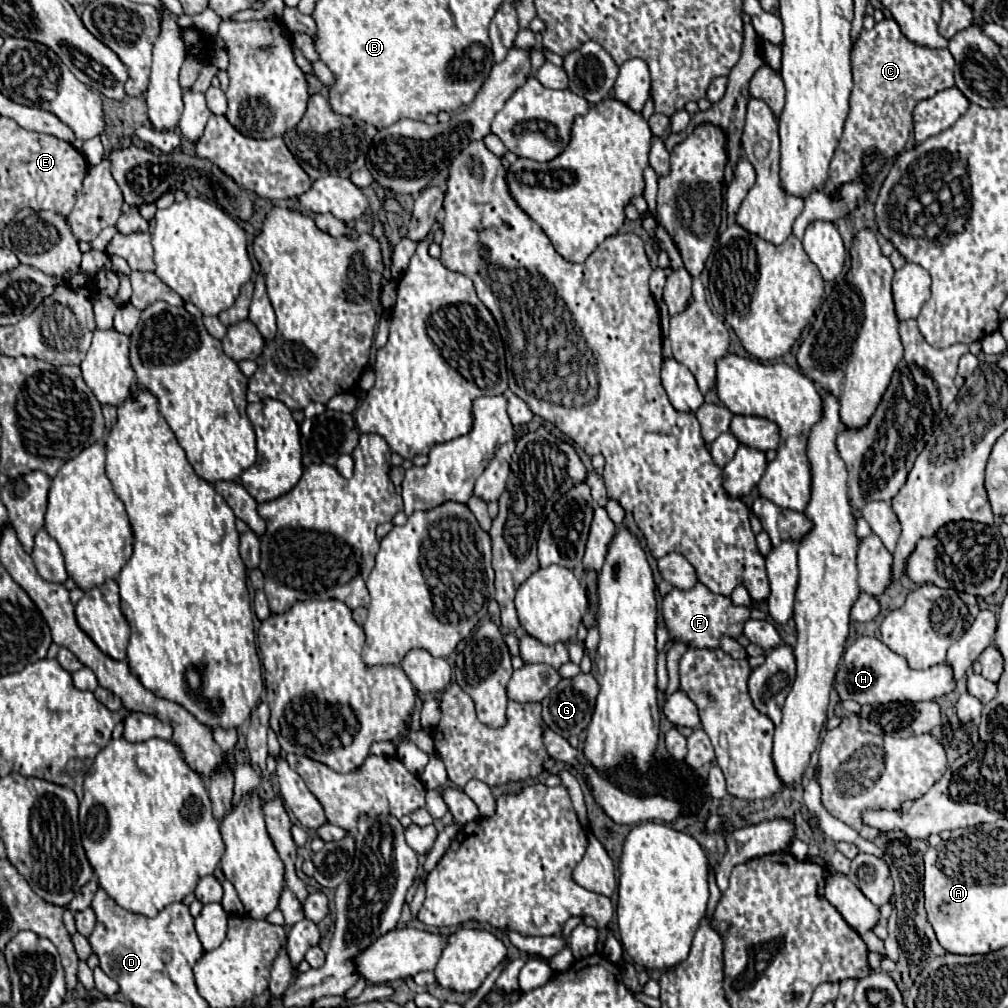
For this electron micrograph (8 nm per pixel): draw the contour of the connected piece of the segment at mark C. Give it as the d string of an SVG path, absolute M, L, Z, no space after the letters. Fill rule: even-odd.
M883 19L875 23L873 29L863 29L853 45L851 53L851 63L853 63L853 81L857 87L851 91L851 111L845 123L843 137L839 141L839 147L835 151L835 157L829 167L829 177L823 185L823 193L837 197L841 185L845 183L855 183L859 179L865 181L867 187L873 185L873 179L881 173L883 165L895 157L899 151L905 149L907 139L913 129L913 109L919 101L925 101L933 97L933 93L939 93L941 89L951 89L953 83L953 55L949 49L925 49L913 45L907 37L903 37L897 21L894 19ZM871 155L871 161L865 165L865 157Z

